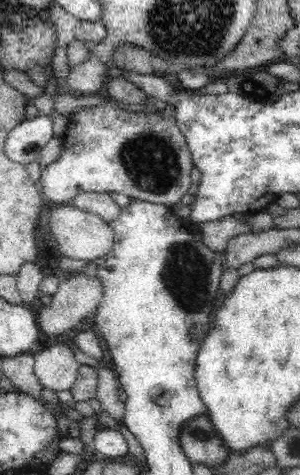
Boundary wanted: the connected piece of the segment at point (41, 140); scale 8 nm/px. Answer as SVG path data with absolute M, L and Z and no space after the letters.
M39 115L34 120L25 119L6 135L3 142L4 156L22 166L36 162L40 151L54 136L53 125L51 116Z

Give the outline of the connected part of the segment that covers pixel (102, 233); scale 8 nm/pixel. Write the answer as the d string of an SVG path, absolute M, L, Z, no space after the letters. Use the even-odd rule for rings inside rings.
M63 204L52 211L50 228L58 240L61 254L72 260L92 263L93 260L106 257L113 248L114 231L109 227L109 223L98 215L80 210L72 204Z

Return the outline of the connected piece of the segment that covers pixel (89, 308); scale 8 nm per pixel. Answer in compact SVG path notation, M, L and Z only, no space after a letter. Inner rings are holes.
M81 272L62 277L58 290L38 312L38 318L35 321L39 332L46 334L46 336L58 336L68 332L70 328L76 327L78 322L84 320L86 316L89 316L98 308L101 296L102 287L100 286L98 276L86 277Z

